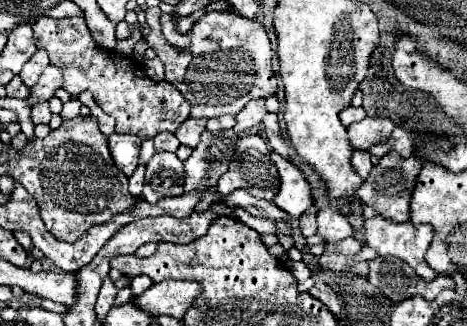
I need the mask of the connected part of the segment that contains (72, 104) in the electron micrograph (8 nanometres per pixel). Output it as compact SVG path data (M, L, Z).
M69 99L65 105L63 105L63 111L59 113L63 119L71 119L71 117L77 117L79 111L81 111L81 101L79 99Z

